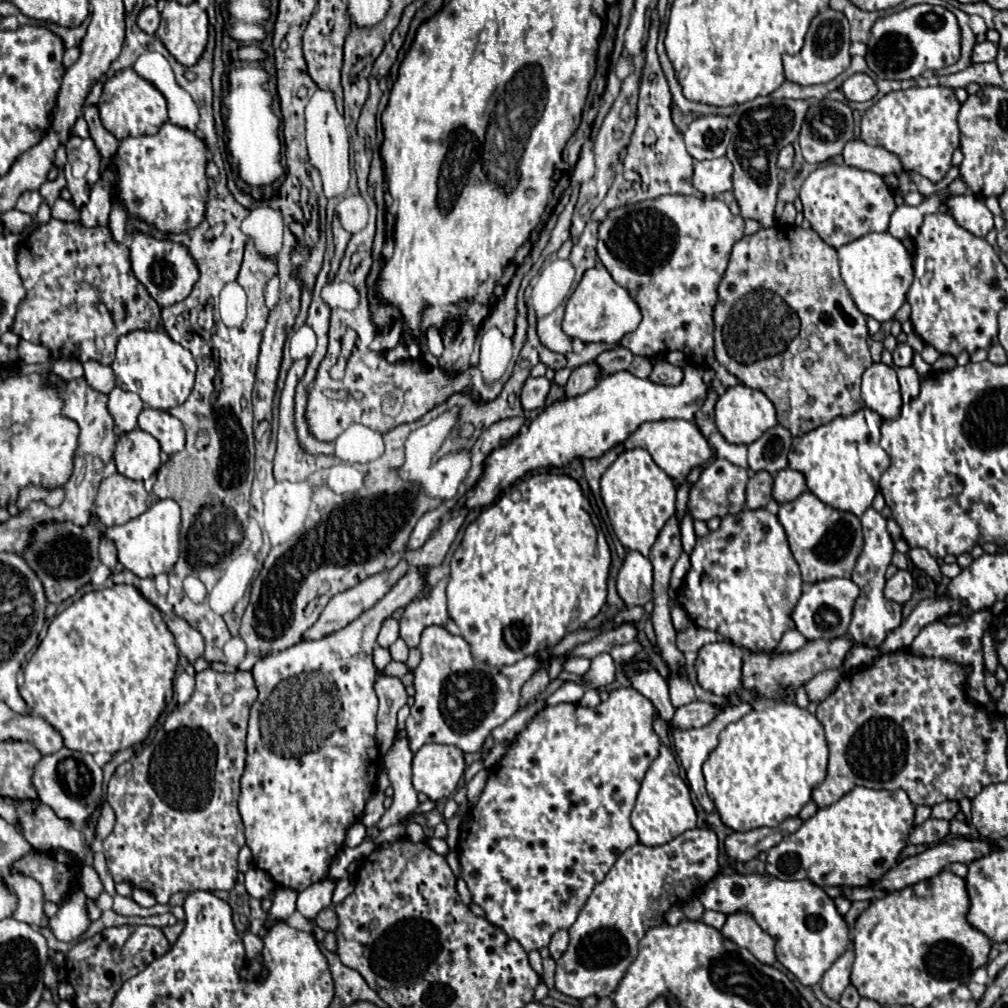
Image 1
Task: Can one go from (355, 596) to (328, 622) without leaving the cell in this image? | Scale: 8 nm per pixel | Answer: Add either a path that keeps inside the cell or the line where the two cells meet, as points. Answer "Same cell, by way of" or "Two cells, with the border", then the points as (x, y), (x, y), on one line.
Same cell, by way of (338, 607)

